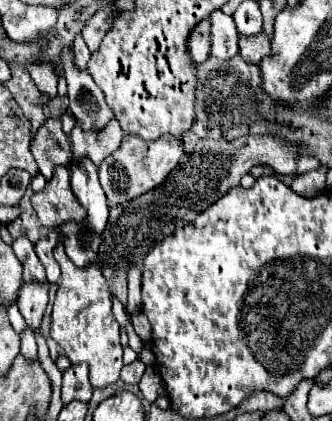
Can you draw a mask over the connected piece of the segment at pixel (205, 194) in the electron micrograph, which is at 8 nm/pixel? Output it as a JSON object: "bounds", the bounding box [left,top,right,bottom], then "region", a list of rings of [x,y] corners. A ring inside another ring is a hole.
{"bounds":[98,135,296,303],"region":[[[256,135],[240,137],[236,141],[200,139],[184,155],[184,159],[180,159],[180,167],[176,167],[176,171],[172,171],[172,175],[160,187],[124,205],[110,207],[110,219],[106,223],[106,231],[102,233],[102,245],[98,251],[98,265],[113,295],[121,303],[126,303],[128,265],[138,263],[158,239],[164,239],[170,233],[170,229],[192,223],[206,207],[236,187],[240,177],[246,175],[254,165],[268,165],[280,175],[292,175],[296,171],[294,151],[278,137]]]}

